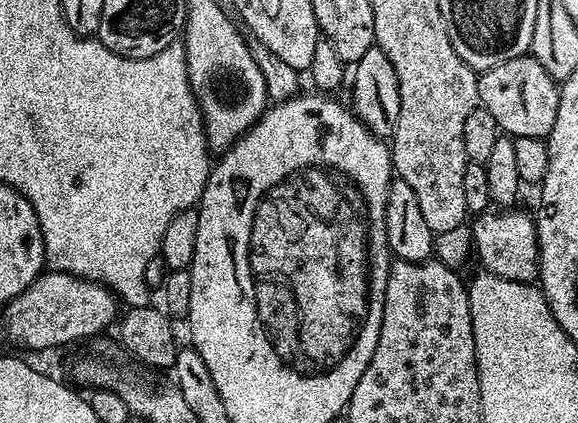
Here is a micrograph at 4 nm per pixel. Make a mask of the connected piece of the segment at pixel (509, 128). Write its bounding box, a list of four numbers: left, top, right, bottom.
[478,53,560,139]

